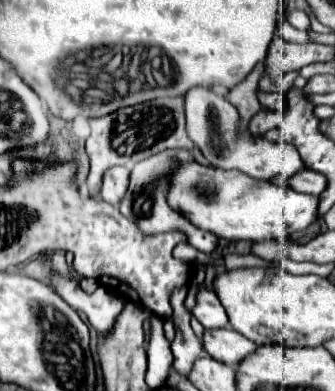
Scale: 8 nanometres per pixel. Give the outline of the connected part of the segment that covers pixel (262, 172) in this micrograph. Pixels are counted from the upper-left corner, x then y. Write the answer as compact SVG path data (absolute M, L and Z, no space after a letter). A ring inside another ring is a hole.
M192 88L186 92L186 132L194 140L202 156L218 168L240 170L258 180L274 180L276 176L294 176L304 164L298 150L286 142L272 142L262 136L238 132L238 110L222 96L216 96L210 88Z

